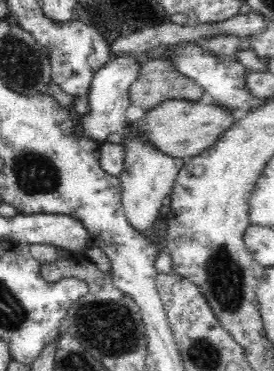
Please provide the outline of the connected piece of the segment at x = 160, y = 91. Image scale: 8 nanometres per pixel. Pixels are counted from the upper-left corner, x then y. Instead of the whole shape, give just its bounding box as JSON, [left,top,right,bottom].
[129,57,207,111]

